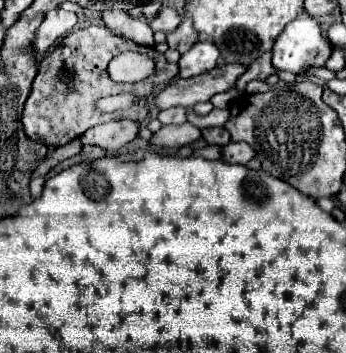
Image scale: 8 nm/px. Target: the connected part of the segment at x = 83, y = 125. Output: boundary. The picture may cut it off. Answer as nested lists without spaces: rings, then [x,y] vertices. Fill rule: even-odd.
[[[89,26],[83,30],[75,30],[69,36],[65,36],[65,40],[53,52],[47,52],[41,58],[41,62],[37,66],[33,90],[25,102],[21,122],[23,122],[23,128],[29,138],[39,140],[45,146],[49,146],[49,144],[61,146],[73,138],[79,138],[87,128],[93,128],[103,122],[111,122],[111,120],[105,120],[105,116],[101,116],[101,112],[97,112],[93,108],[95,100],[99,100],[101,96],[111,96],[111,94],[119,94],[119,92],[133,92],[139,96],[139,102],[133,108],[129,108],[129,120],[135,120],[141,124],[149,112],[147,96],[153,90],[157,92],[157,88],[167,86],[175,76],[177,76],[177,64],[167,62],[165,56],[151,46],[135,44],[133,40],[129,40],[125,36],[117,36],[101,26]],[[121,50],[137,50],[143,54],[153,54],[157,68],[149,76],[149,80],[135,82],[135,84],[115,84],[109,78],[107,64]],[[101,84],[103,84],[103,94],[101,94]]]

